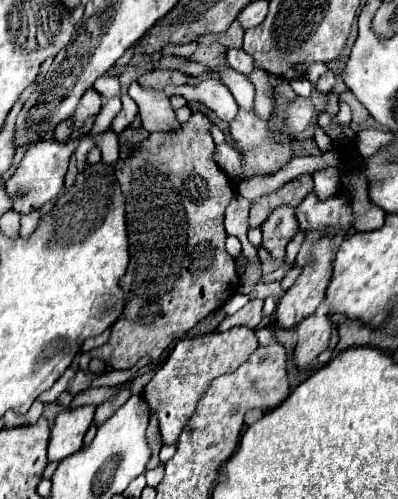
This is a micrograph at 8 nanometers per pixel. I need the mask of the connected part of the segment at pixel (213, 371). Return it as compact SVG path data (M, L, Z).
M233 327L223 333L209 333L195 339L181 339L171 351L167 363L155 373L155 377L143 389L143 397L149 401L151 411L159 417L159 429L165 445L175 445L183 427L189 423L199 399L211 381L223 373L235 371L245 363L259 347L255 331L249 327Z

